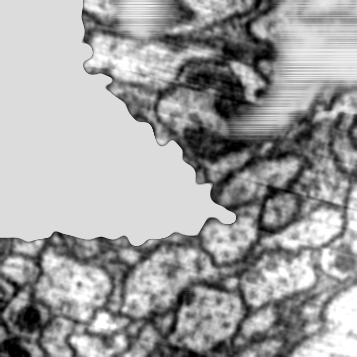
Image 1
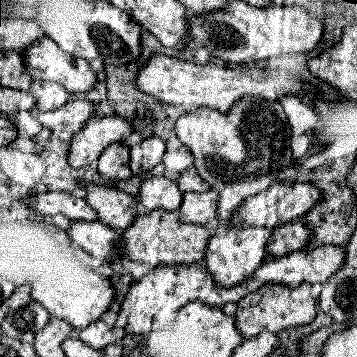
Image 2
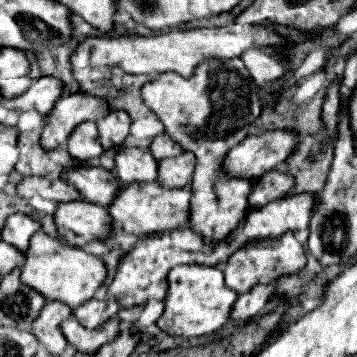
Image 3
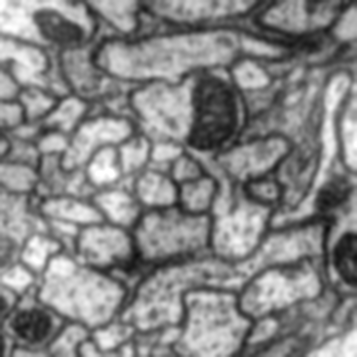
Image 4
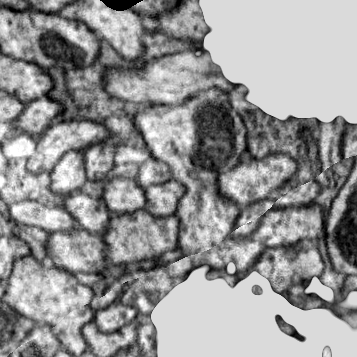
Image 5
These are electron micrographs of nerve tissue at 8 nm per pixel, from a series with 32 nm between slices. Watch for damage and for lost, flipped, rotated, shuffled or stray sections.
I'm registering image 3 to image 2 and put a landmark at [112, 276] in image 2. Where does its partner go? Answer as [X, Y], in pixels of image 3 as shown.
[98, 251]

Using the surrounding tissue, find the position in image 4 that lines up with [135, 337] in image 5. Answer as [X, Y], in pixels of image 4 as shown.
[134, 356]

